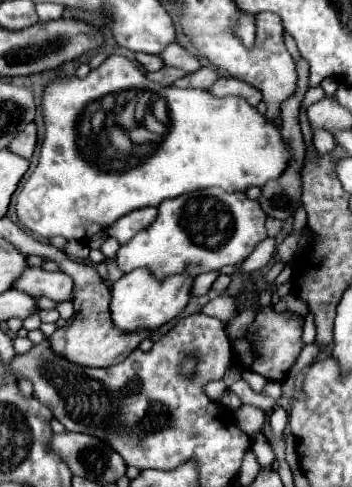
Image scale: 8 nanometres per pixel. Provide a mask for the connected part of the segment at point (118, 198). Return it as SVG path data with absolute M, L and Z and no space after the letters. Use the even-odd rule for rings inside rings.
M111 55L107 57L97 69L93 69L87 77L77 79L57 79L53 81L43 95L43 119L45 119L45 139L41 145L41 155L35 171L25 181L23 189L17 195L17 217L21 227L31 229L33 233L41 237L55 237L61 235L65 239L87 239L95 233L107 229L111 223L115 223L119 217L143 209L143 207L157 207L165 199L175 199L183 193L191 193L205 187L223 187L225 191L245 191L249 185L265 185L265 181L271 181L273 177L281 175L281 169L285 169L285 145L281 145L281 133L279 127L271 121L267 121L255 107L251 107L247 101L241 101L241 97L209 97L203 89L177 89L177 87L161 87L153 85L145 77L145 73L127 57ZM129 89L141 89L151 91L167 101L169 109L169 127L159 143L157 151L145 159L139 167L133 167L123 173L115 171L99 171L97 167L83 161L83 157L77 151L77 119L87 107L87 103L119 93Z

